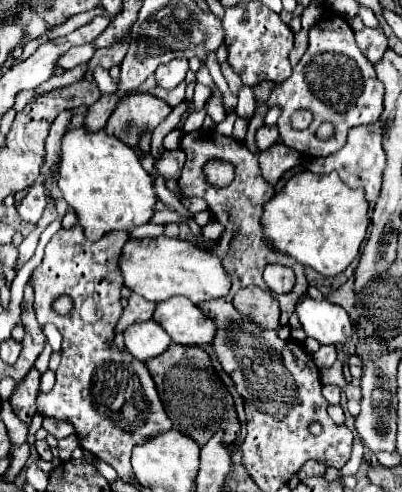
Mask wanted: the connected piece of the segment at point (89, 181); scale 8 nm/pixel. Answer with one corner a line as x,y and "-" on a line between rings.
76,127
64,135
58,187
66,203
76,211
86,237
92,241
98,241
108,231
128,231
148,223
156,203
154,181
142,169
136,151
120,139
106,135
104,129
90,131

